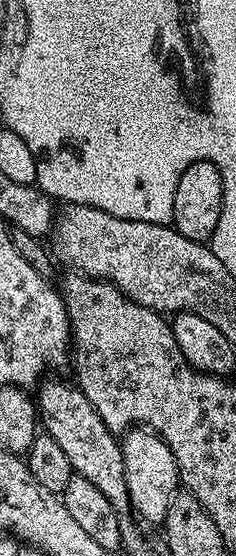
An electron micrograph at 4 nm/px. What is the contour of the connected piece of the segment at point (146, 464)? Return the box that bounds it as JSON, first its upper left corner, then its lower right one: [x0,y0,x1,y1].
[120,427,179,526]

